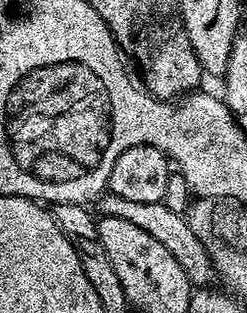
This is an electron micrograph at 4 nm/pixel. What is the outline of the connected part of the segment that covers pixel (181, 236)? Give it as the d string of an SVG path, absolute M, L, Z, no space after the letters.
M110 193L104 194L98 200L97 207L100 207L103 215L121 217L121 221L129 221L129 225L137 225L137 229L145 229L145 233L149 233L149 237L157 237L157 241L161 241L161 245L165 245L165 249L169 249L169 253L173 253L177 265L181 265L181 269L185 269L192 288L207 289L214 284L211 282L216 282L217 272L215 262L211 259L211 251L203 244L206 242L197 233L193 233L186 215L173 213L173 209L169 209L169 205L164 203L129 201L125 197L117 197Z

